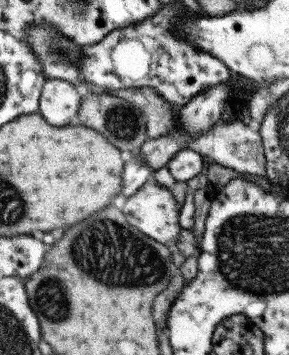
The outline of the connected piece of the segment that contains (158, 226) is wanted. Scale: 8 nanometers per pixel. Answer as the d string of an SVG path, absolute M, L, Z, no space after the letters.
M150 180L128 197L123 215L130 225L137 227L144 235L171 250L177 250L175 243L181 230L178 221L180 209L170 189Z

